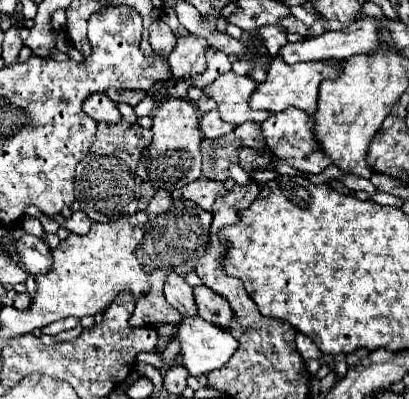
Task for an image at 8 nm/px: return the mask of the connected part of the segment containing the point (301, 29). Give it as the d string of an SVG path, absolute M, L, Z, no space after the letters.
M284 18L282 28L286 28L288 32L298 32L298 34L302 34L302 36L308 34L308 28L306 28L300 20L296 20L296 18Z

